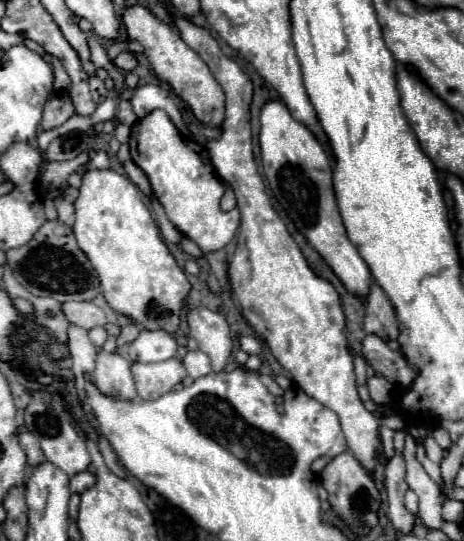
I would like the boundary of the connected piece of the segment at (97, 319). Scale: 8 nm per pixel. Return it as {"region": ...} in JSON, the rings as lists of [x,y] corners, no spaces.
{"region":[[[89,300],[63,304],[63,314],[71,324],[81,326],[85,330],[91,330],[95,326],[105,326],[105,312]]]}

